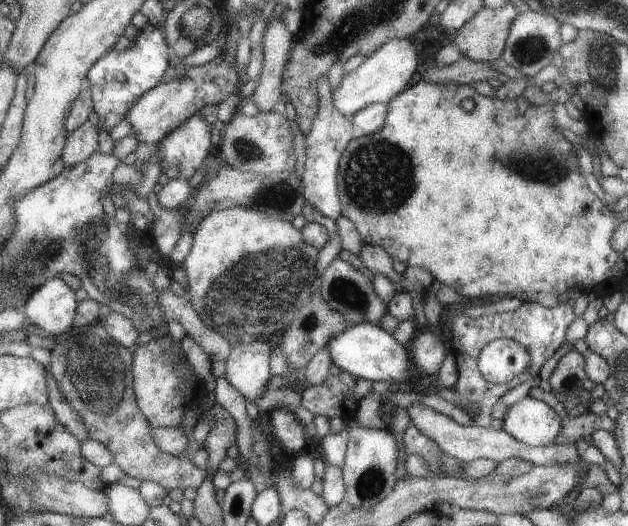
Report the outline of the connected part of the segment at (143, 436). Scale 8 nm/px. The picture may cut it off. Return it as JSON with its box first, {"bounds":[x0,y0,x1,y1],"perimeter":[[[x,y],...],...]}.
{"bounds":[50,322,236,492],"perimeter":[[[100,322],[73,328],[58,336],[56,346],[51,350],[52,360],[50,360],[50,374],[54,376],[58,390],[62,392],[62,397],[72,406],[72,410],[78,412],[82,418],[88,436],[91,440],[104,444],[112,454],[114,454],[114,464],[118,465],[126,476],[141,480],[152,481],[160,484],[170,492],[174,489],[194,488],[198,490],[207,480],[212,480],[219,470],[220,464],[226,459],[228,448],[236,444],[236,422],[230,413],[216,402],[216,424],[213,425],[210,433],[206,437],[208,446],[206,448],[209,458],[204,469],[200,469],[184,458],[177,458],[176,455],[169,454],[156,443],[155,436],[152,435],[151,424],[146,416],[139,410],[138,400],[135,396],[135,380],[133,374],[134,355],[112,338],[110,332]]]}

